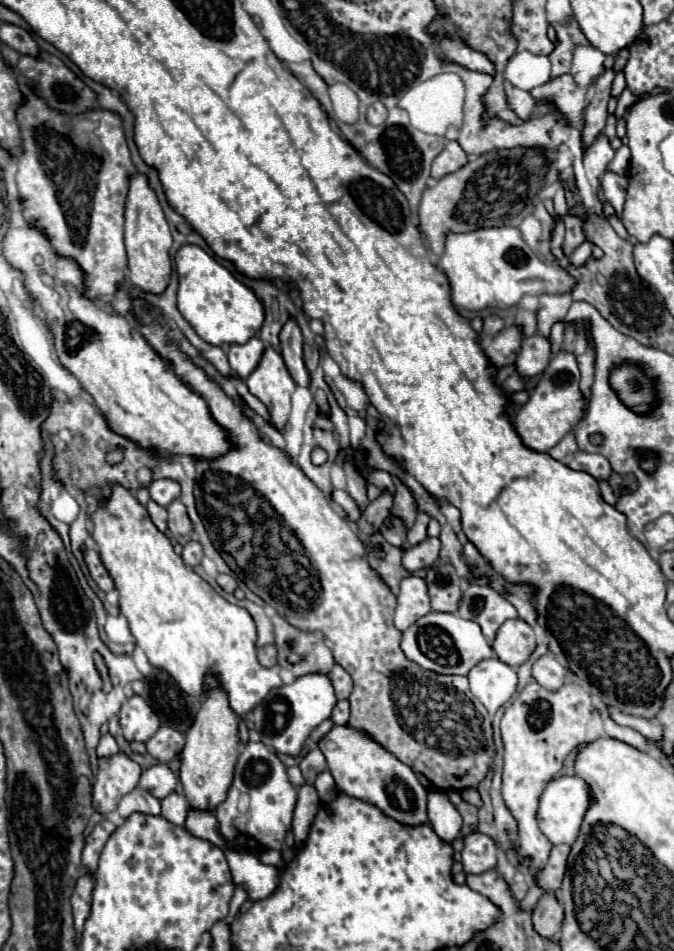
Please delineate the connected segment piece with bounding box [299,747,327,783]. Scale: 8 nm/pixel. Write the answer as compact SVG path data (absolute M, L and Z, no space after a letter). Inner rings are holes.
M315 747L315 749L311 749L311 751L301 759L299 769L301 769L301 773L303 773L305 781L307 781L307 783L313 783L315 775L317 775L319 771L325 771L325 769L327 769L323 753L321 753L317 747Z

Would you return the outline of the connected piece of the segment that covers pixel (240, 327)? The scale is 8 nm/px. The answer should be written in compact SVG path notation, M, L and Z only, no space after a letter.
M183 245L175 255L175 267L179 275L177 307L201 339L211 345L245 343L261 327L265 317L261 301L201 247Z

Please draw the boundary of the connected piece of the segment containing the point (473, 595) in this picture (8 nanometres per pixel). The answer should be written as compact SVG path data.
M467 585L457 615L475 621L481 627L485 639L493 641L499 625L503 625L507 619L515 619L517 611L491 587Z

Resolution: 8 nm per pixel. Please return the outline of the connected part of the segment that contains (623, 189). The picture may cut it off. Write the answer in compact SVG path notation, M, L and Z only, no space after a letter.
M607 171L601 177L601 189L605 199L613 205L615 215L621 217L623 213L623 205L625 205L625 197L627 197L627 177L621 177L613 171Z

